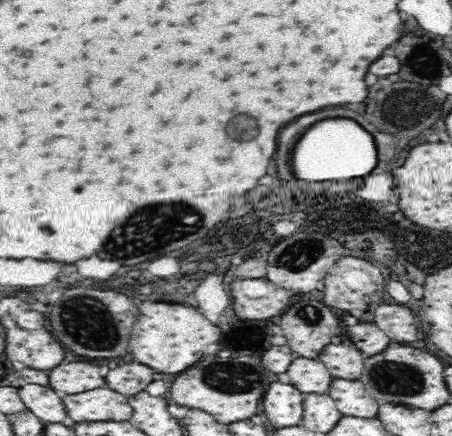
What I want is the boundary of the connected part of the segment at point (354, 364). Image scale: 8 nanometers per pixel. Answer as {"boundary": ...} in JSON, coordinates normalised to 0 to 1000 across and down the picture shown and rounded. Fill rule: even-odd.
{"boundary":[[[728,789],[710,807],[706,826],[728,846],[739,867],[790,872],[803,858],[803,812],[777,789]]]}

